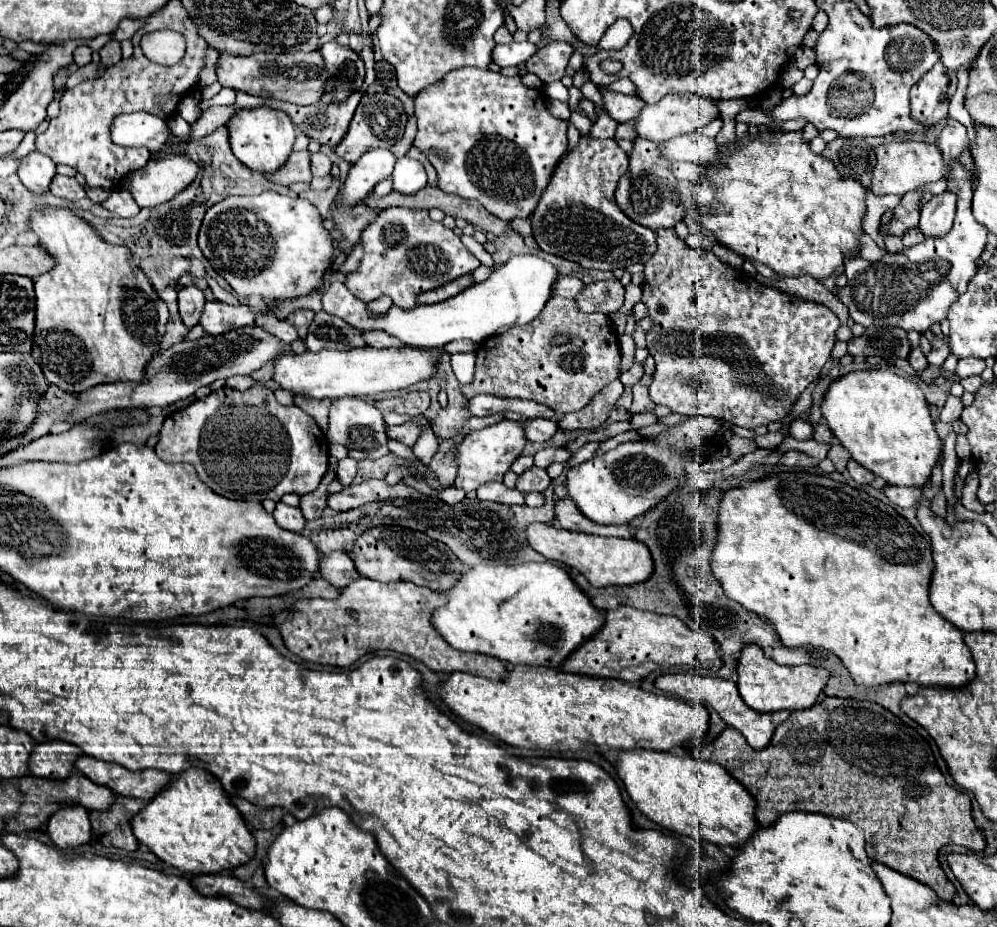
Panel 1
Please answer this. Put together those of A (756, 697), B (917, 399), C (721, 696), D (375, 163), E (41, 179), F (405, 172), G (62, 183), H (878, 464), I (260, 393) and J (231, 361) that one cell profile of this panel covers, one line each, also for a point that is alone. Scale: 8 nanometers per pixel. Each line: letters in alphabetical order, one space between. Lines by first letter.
A
B H
C
D
E
F
G
I
J

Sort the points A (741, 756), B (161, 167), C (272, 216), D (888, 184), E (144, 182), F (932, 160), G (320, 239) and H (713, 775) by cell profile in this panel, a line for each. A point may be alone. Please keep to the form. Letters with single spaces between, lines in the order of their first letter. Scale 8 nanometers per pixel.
A
B E
C G
D F
H

